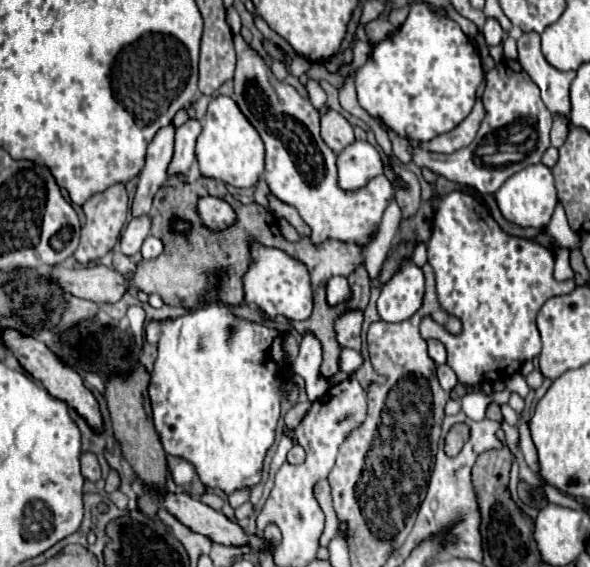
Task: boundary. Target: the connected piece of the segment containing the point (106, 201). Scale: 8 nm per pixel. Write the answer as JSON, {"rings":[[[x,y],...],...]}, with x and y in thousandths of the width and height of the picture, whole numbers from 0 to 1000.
{"rings":[[[197,323],[186,326],[180,337],[156,344],[142,362],[139,362],[142,376],[146,376],[146,397],[139,400],[139,418],[136,418],[136,432],[125,446],[125,453],[146,467],[153,460],[163,460],[169,453],[176,453],[203,422],[207,400],[214,397],[214,379],[217,379],[217,340],[210,323]]]}

